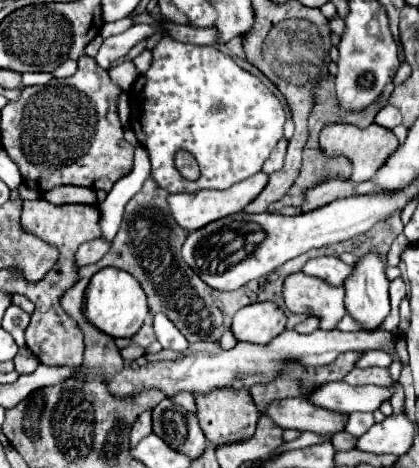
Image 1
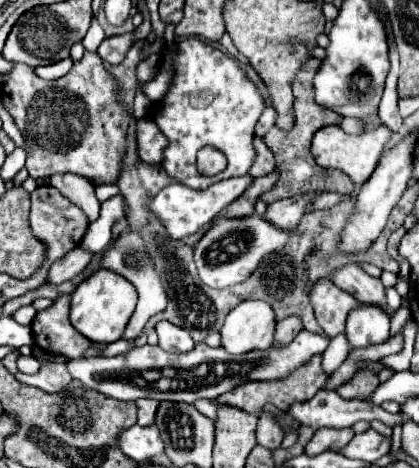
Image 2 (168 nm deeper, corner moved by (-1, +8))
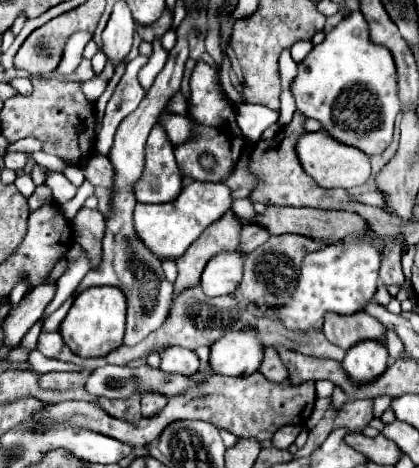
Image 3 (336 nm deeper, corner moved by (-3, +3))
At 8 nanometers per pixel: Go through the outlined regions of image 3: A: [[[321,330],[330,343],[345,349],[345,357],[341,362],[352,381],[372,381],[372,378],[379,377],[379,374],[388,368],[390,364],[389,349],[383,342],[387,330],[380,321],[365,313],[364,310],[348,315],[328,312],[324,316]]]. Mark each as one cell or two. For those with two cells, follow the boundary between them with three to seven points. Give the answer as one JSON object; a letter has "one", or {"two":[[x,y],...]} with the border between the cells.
{"A":{"two":[[382,340],[365,338],[358,340],[345,350]]}}

